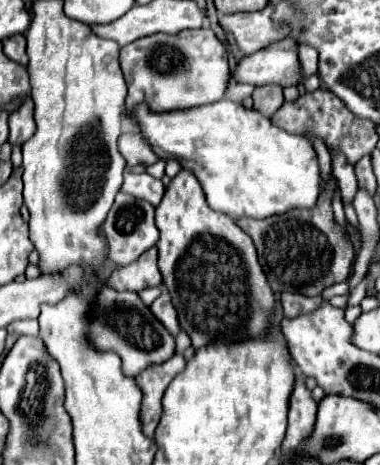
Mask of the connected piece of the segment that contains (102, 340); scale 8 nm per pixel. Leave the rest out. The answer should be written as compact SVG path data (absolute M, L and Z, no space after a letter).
M103 286L93 298L85 322L87 342L99 352L113 350L123 362L121 370L125 376L137 376L147 366L161 364L175 352L175 338L169 336L163 324L141 302L137 292L117 292L113 288Z

